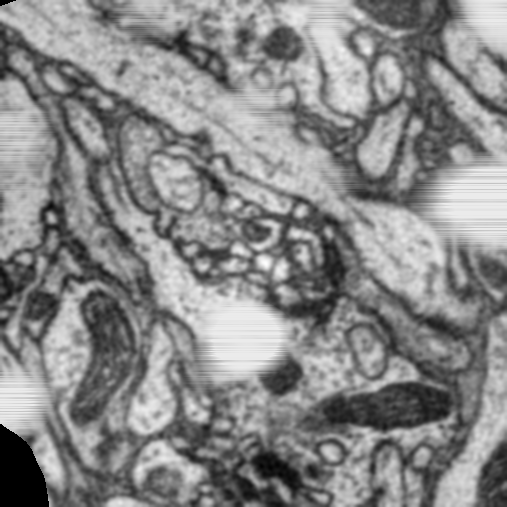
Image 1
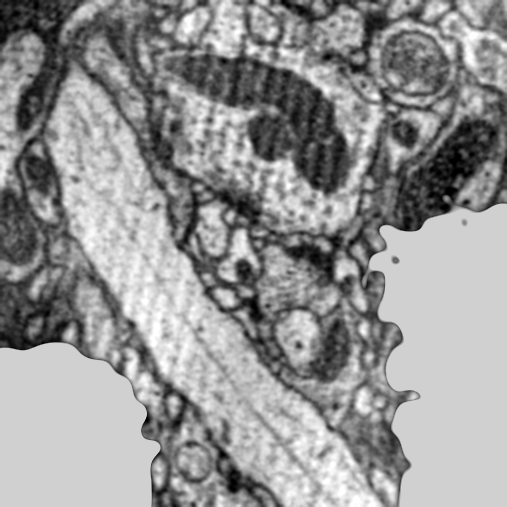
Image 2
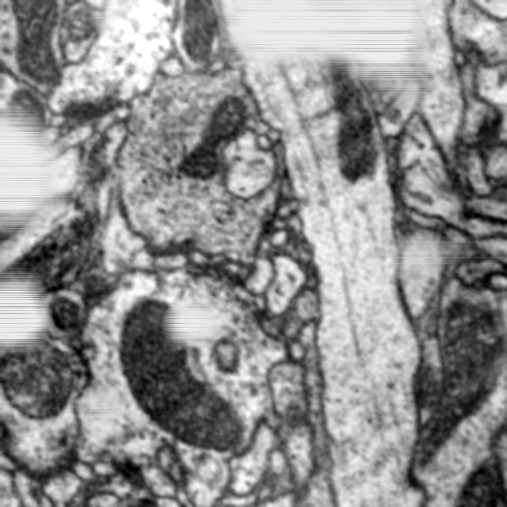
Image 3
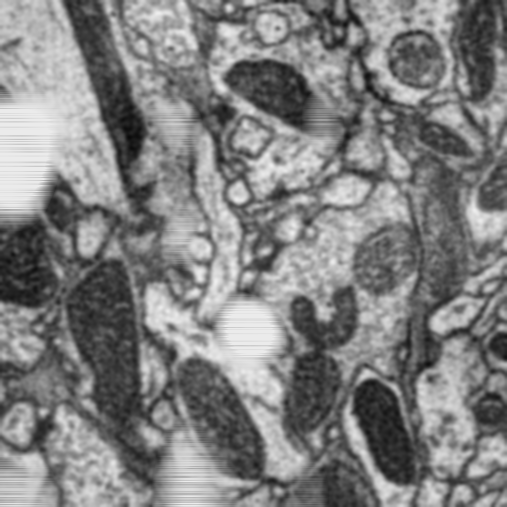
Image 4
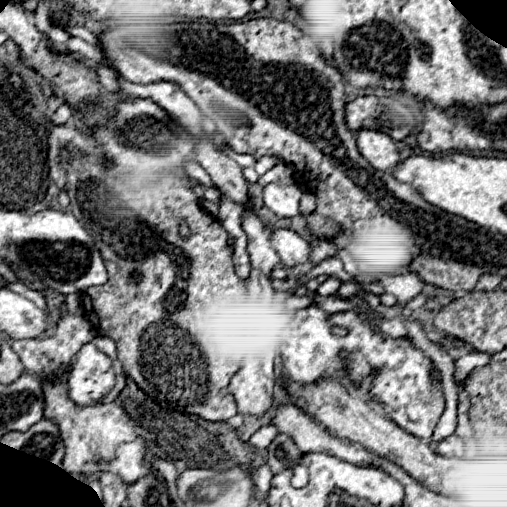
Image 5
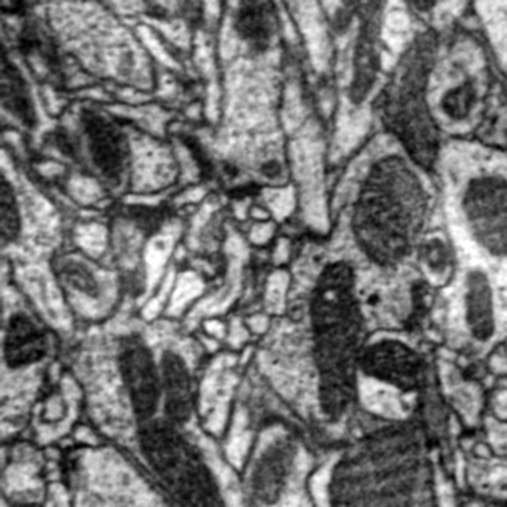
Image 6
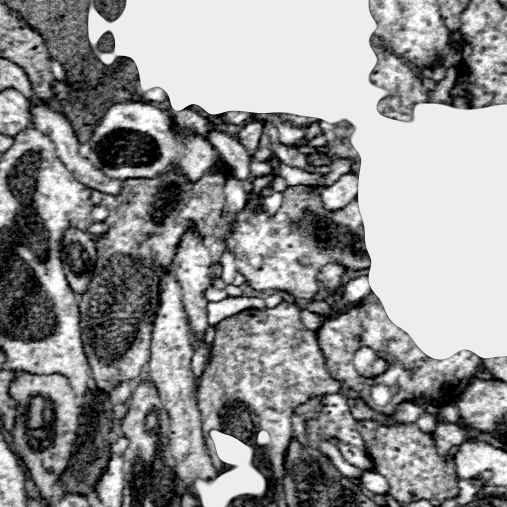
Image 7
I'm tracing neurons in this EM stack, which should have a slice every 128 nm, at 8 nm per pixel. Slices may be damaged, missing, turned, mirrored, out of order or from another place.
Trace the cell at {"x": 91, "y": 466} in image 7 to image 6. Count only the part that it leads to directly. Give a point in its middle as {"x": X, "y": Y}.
{"x": 407, "y": 114}

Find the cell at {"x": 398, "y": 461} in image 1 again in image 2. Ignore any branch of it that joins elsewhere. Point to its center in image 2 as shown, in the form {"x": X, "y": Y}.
{"x": 191, "y": 26}

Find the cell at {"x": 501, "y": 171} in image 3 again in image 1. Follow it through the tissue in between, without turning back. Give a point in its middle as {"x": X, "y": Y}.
{"x": 388, "y": 75}

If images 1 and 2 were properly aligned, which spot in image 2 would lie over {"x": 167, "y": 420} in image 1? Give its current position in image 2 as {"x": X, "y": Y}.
{"x": 389, "y": 124}

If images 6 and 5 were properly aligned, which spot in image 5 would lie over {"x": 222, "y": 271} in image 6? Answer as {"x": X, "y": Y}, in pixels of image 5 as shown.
{"x": 266, "y": 220}

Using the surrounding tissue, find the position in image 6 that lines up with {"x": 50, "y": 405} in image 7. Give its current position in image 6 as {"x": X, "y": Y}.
{"x": 456, "y": 100}

